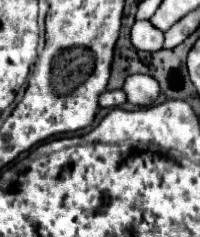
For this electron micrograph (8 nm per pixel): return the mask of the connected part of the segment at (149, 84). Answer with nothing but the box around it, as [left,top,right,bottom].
[122,74,160,106]

